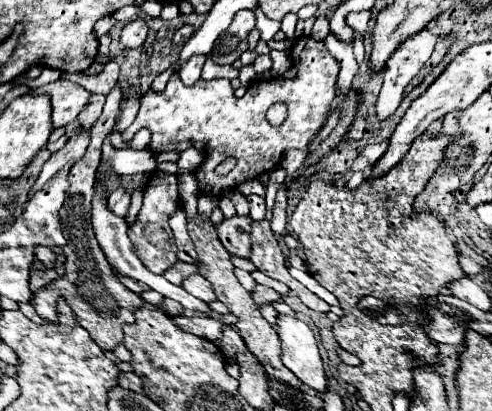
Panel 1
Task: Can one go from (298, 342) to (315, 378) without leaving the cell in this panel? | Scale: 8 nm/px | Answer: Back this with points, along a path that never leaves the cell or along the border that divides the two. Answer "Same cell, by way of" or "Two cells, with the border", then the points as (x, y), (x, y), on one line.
Same cell, by way of (304, 360)

